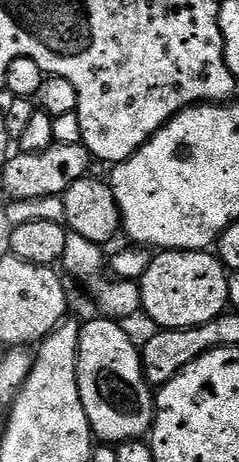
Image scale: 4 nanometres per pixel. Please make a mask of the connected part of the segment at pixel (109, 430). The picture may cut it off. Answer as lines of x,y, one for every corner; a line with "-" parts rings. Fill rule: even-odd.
96,316
88,323
87,321
82,325
81,335
79,336
79,348
77,349
77,379
79,380
79,396
83,400
83,412
87,412
87,420
89,421
89,427
93,429
94,435
102,443
105,444
120,444
123,442
136,442
144,439
146,435
153,429
153,415
155,413
155,390
154,387
149,385
147,379
145,379
145,373
141,367
141,351
138,343
133,343
133,338
124,330
120,321
104,316

